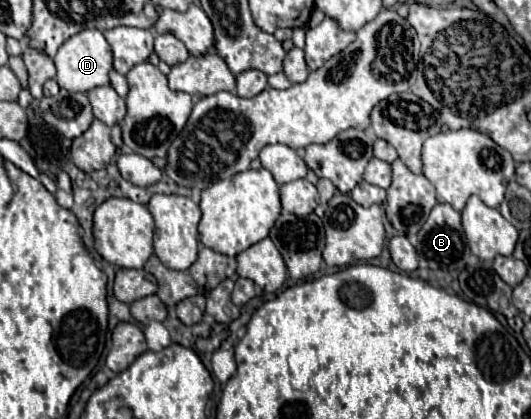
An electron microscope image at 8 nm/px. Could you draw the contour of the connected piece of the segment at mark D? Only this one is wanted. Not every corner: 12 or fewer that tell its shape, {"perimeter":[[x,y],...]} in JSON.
{"perimeter":[[85,28],[55,54],[57,84],[89,92],[109,84],[113,52]]}

